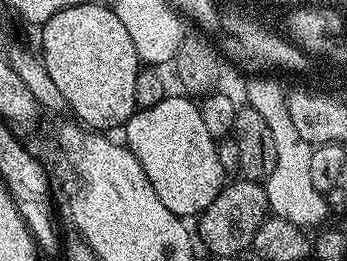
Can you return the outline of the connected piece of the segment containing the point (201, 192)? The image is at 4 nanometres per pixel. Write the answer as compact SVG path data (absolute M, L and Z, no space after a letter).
M165 94L158 105L141 107L122 128L123 142L138 157L154 193L170 213L199 216L226 185L224 163L216 152L217 140L206 130L199 106L187 94Z

